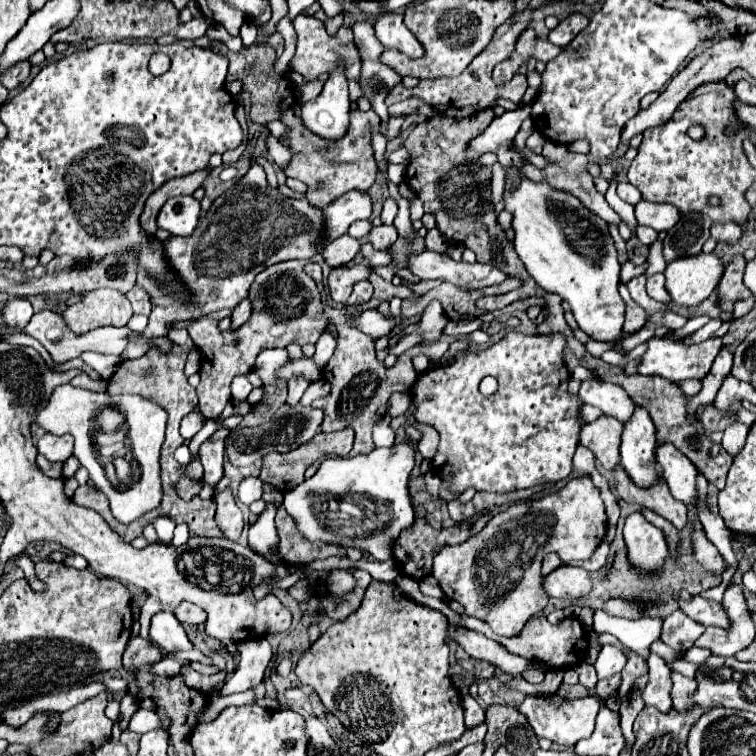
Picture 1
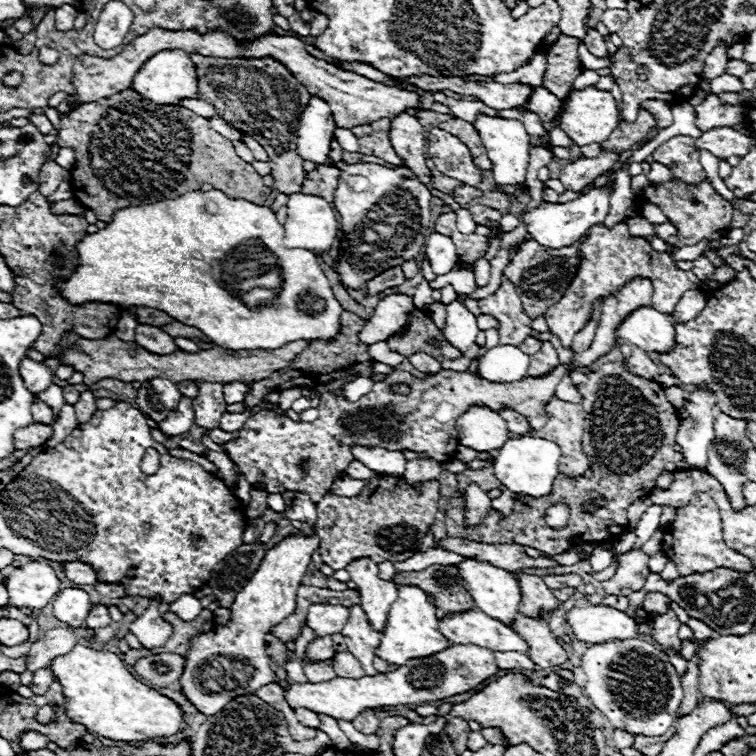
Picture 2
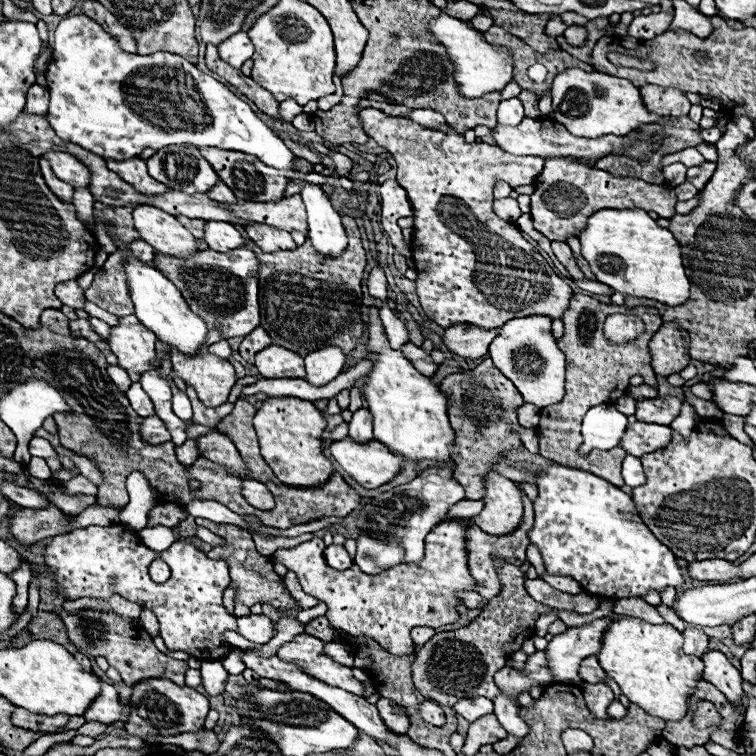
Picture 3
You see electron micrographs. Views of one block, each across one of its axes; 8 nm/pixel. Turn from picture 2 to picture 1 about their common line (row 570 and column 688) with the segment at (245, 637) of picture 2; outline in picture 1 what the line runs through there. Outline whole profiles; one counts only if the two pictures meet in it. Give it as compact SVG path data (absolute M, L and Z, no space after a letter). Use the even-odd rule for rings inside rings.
M716 254L682 256L672 260L666 270L666 288L680 306L696 306L706 300L724 274L724 262Z

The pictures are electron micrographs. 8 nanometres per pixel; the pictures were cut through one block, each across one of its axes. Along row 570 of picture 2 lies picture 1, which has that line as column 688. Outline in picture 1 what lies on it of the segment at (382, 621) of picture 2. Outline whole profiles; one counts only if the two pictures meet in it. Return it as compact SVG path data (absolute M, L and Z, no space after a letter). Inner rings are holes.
M650 338L640 374L662 376L672 382L682 382L686 378L702 380L710 372L720 346L720 338L706 340L696 346L682 346L670 340Z

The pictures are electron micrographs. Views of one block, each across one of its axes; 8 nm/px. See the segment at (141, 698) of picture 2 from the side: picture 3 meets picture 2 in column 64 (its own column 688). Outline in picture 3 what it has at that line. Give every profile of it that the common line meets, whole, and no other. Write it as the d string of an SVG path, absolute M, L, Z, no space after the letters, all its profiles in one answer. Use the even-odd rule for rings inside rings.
M622 616L606 630L598 662L632 704L638 704L650 716L678 722L686 716L688 698L698 680L702 680L704 670L704 662L698 656L686 656L682 644L682 634L670 624L656 626L640 618Z

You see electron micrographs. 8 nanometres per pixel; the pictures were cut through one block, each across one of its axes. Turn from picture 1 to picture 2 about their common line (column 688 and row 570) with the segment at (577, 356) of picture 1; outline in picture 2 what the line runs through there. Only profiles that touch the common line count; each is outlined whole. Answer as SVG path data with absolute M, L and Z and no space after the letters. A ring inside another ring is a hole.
M428 566L418 572L398 572L394 584L410 584L428 590L428 594L432 594L436 602L440 602L438 618L474 608L474 600L464 590L456 566Z

